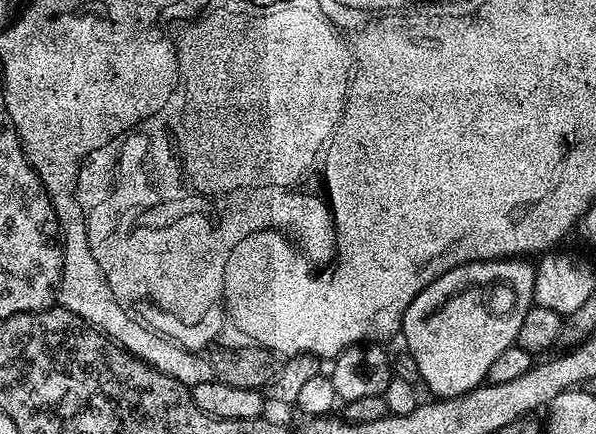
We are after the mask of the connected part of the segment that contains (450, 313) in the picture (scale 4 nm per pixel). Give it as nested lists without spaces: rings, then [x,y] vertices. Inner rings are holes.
[[[504,259],[502,261],[476,261],[474,265],[462,265],[461,267],[453,267],[453,271],[445,271],[445,275],[441,275],[433,283],[429,283],[429,287],[425,287],[425,291],[421,291],[413,299],[413,303],[409,303],[409,307],[403,316],[403,327],[401,337],[407,340],[405,345],[406,352],[413,355],[413,359],[417,359],[417,371],[419,372],[419,381],[427,384],[432,389],[436,398],[456,397],[462,393],[468,393],[470,389],[477,388],[478,385],[487,381],[487,372],[493,363],[493,359],[497,359],[497,355],[501,355],[501,351],[505,351],[511,345],[515,344],[517,339],[517,331],[521,331],[521,322],[525,319],[525,315],[531,309],[534,302],[534,281],[536,266],[529,263],[527,259]]]

